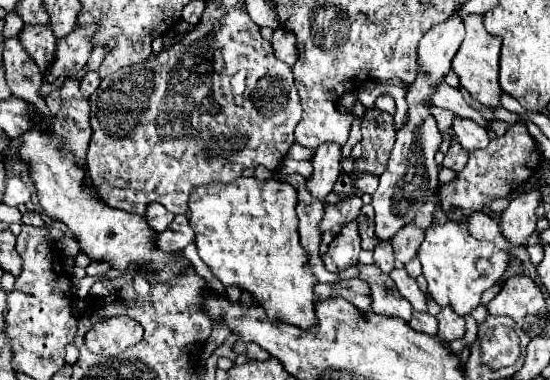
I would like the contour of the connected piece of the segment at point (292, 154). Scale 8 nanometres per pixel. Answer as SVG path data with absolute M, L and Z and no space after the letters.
M293 144L289 150L289 158L293 160L311 160L313 158L313 150L301 146L301 144Z

